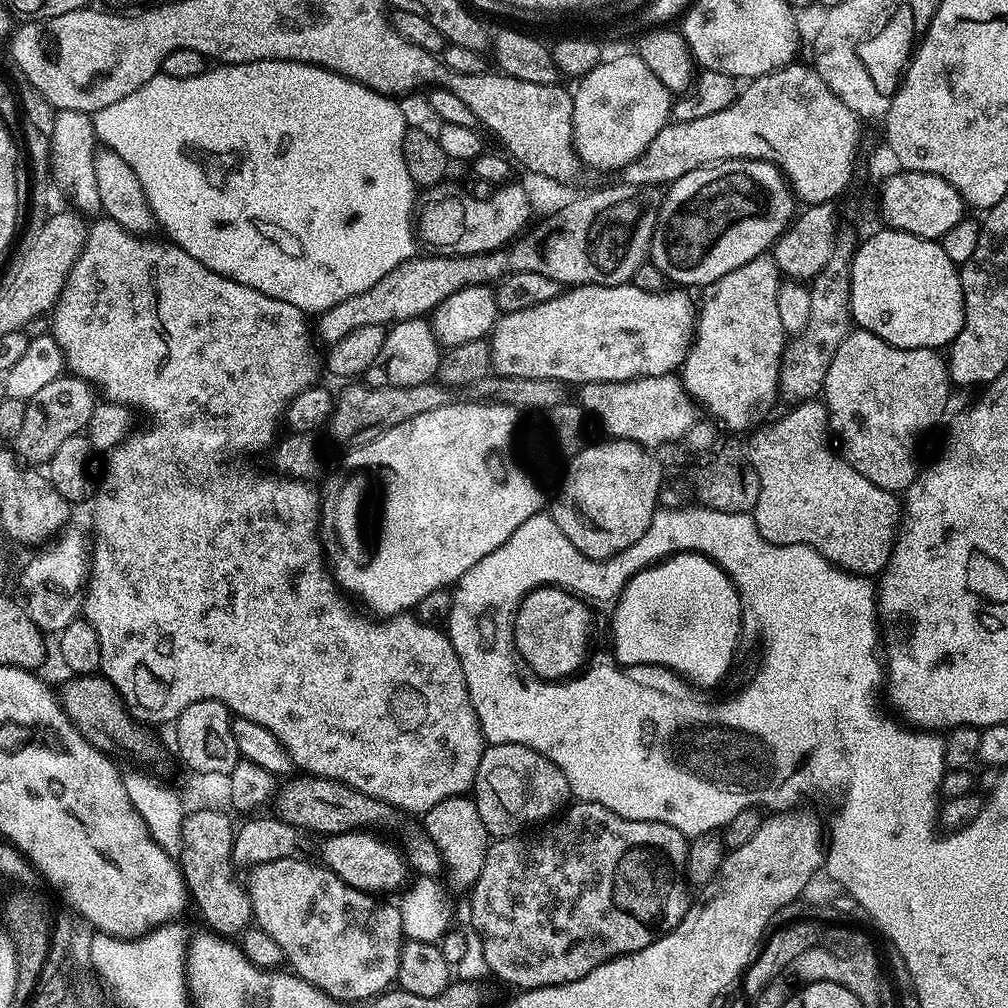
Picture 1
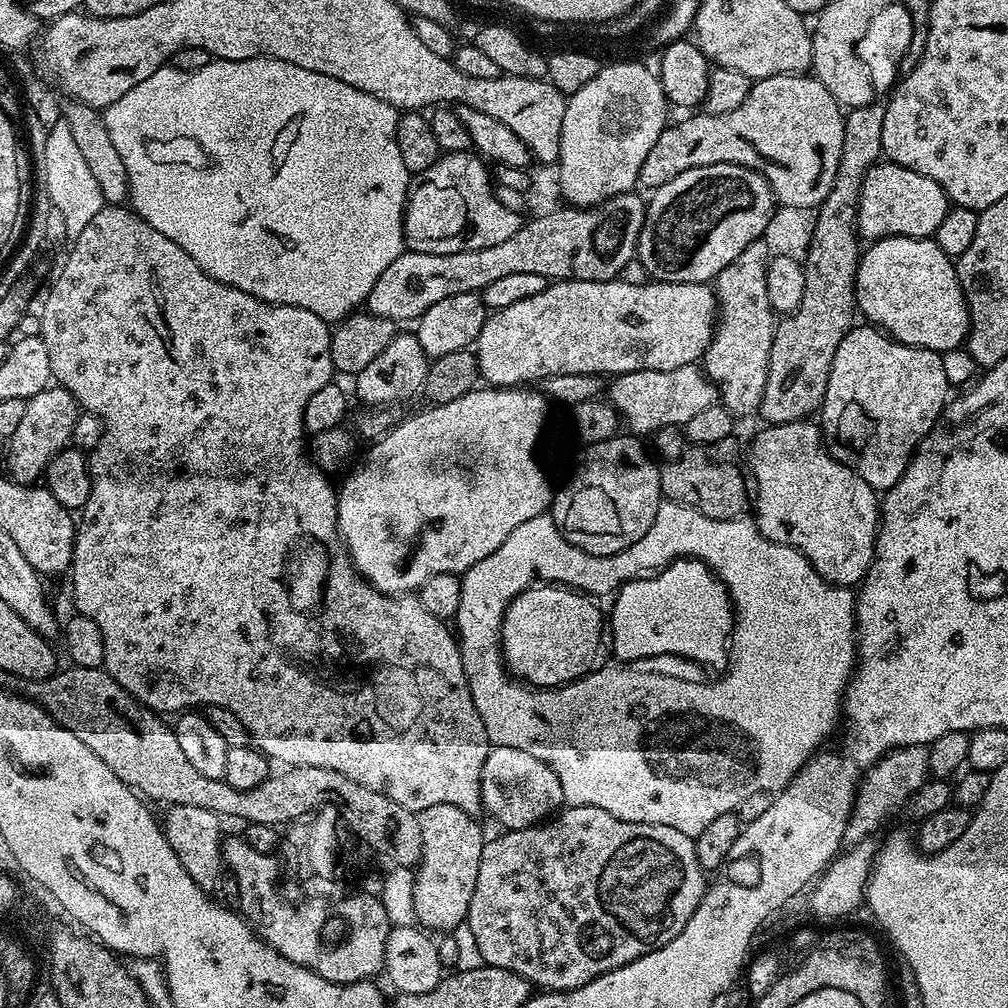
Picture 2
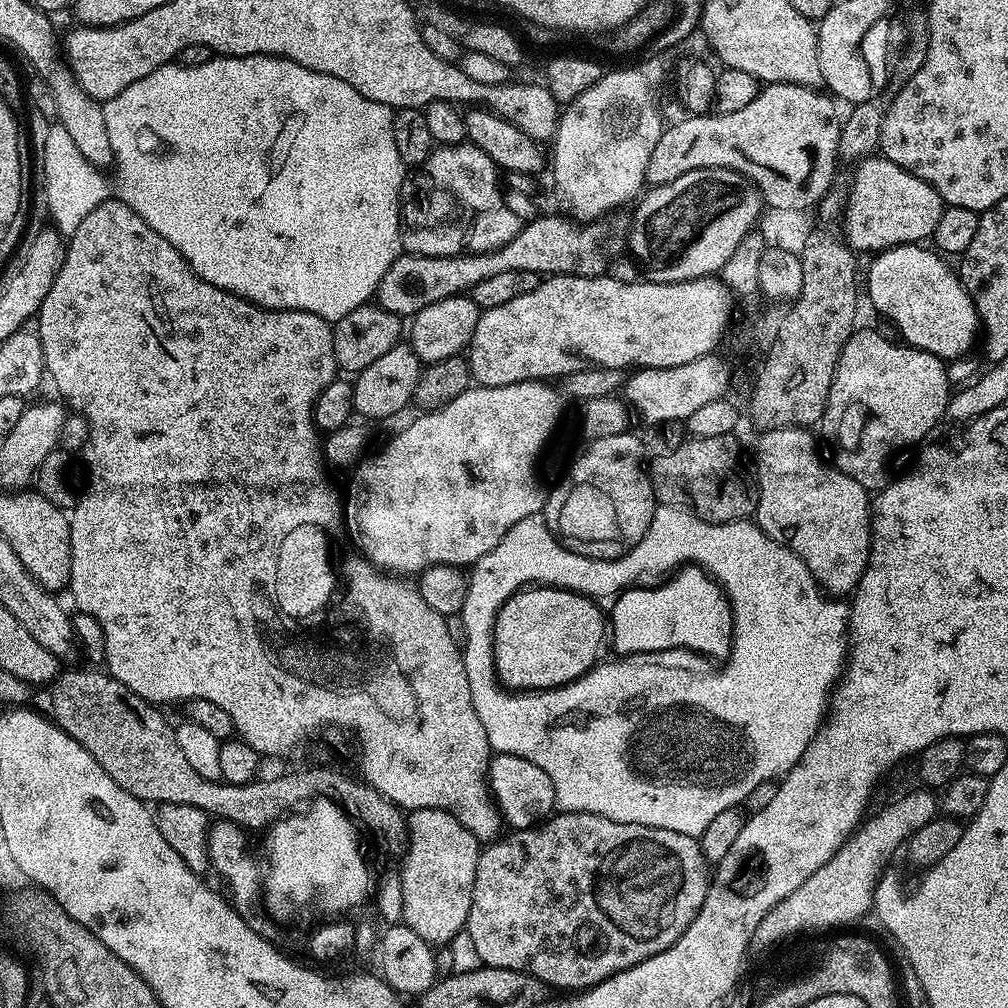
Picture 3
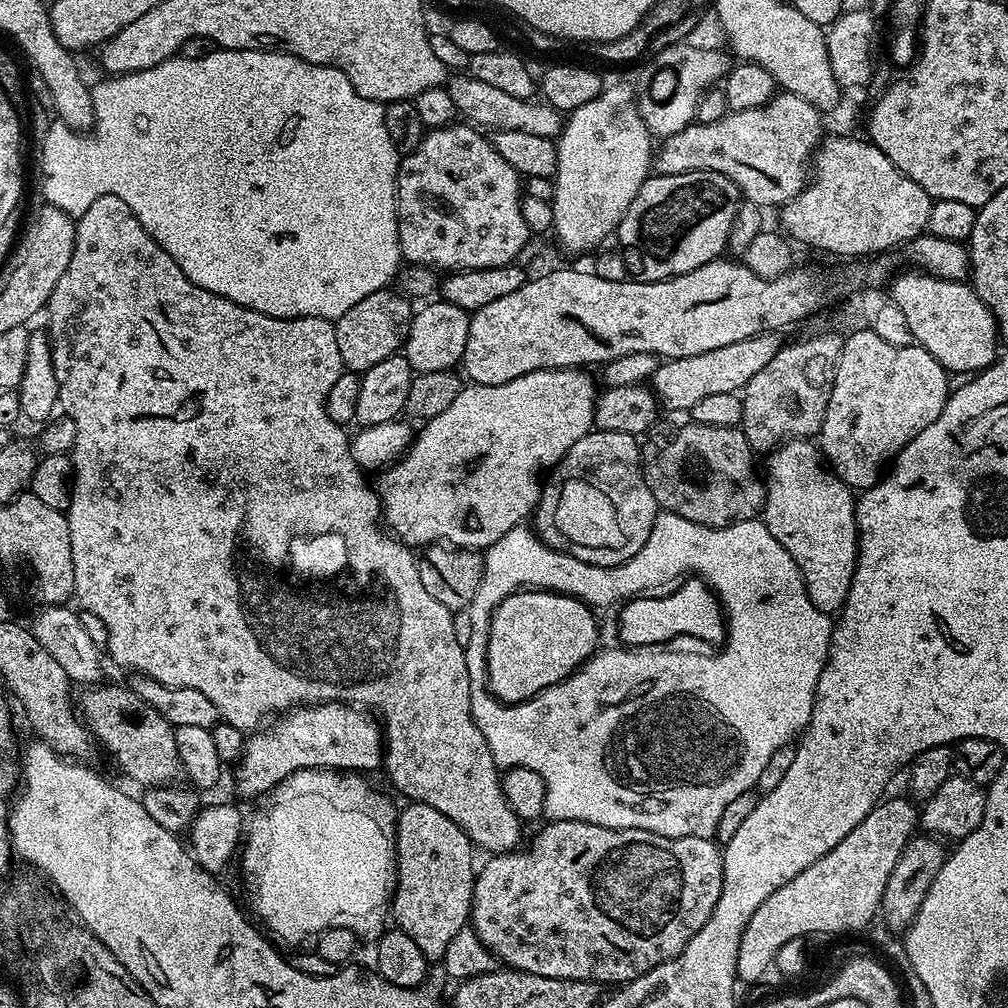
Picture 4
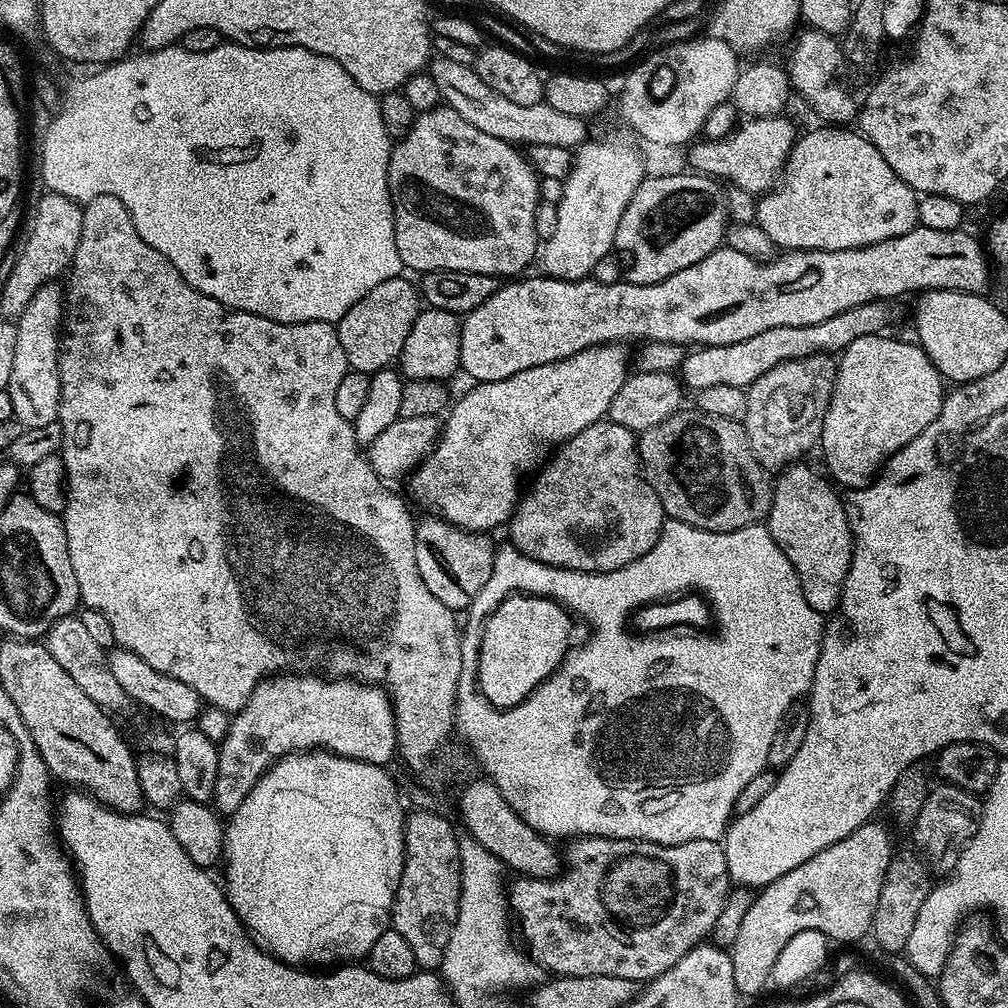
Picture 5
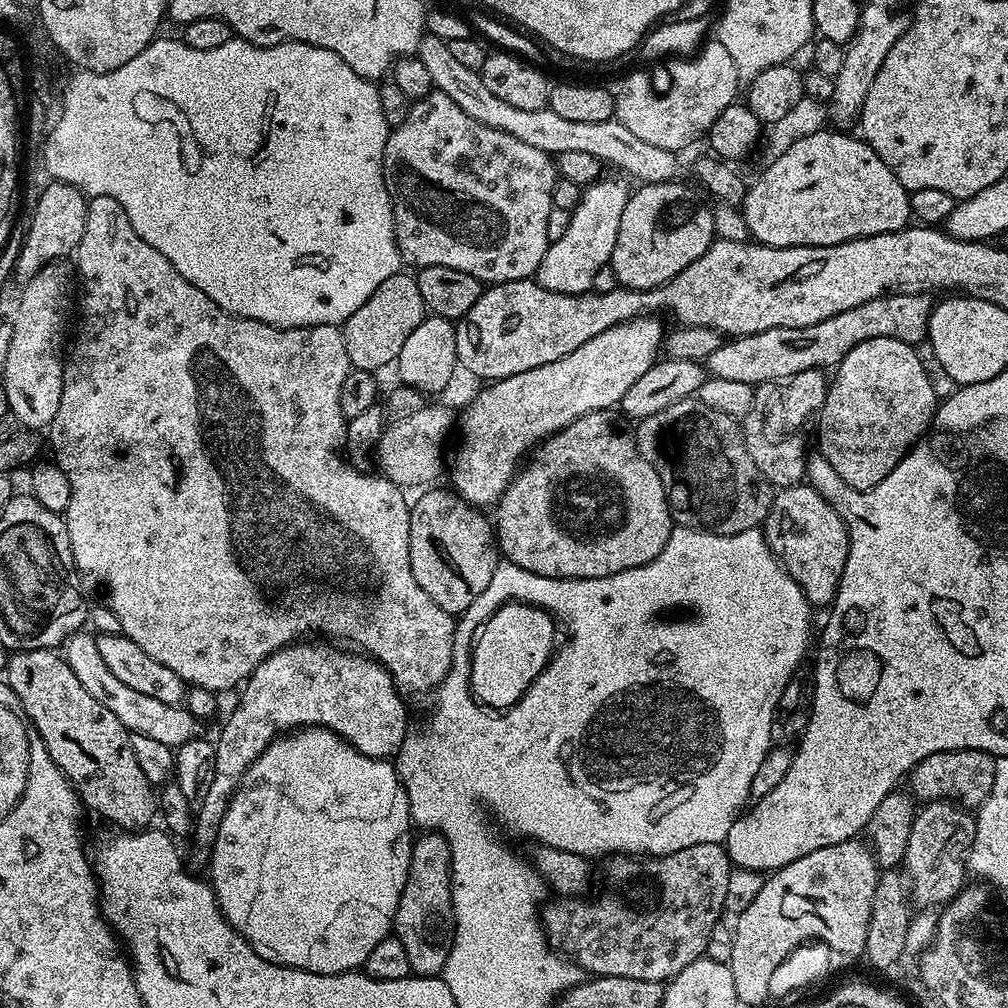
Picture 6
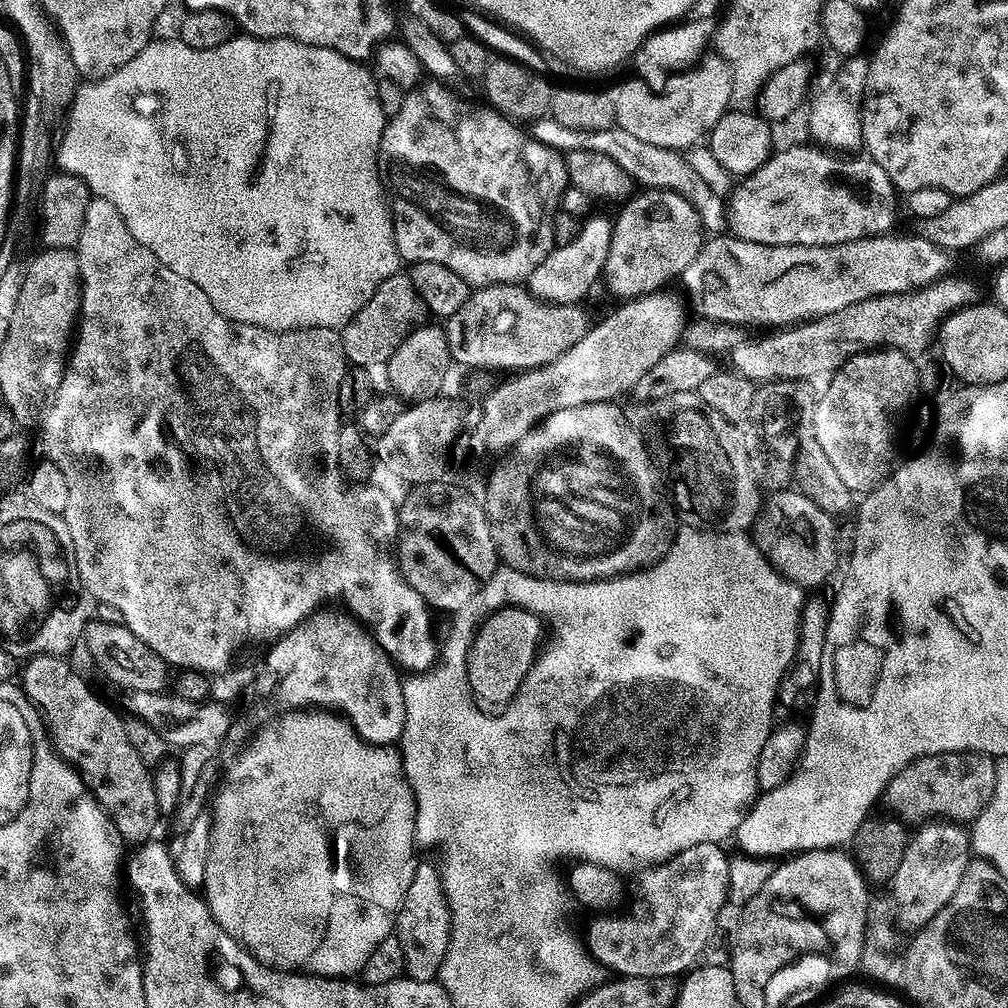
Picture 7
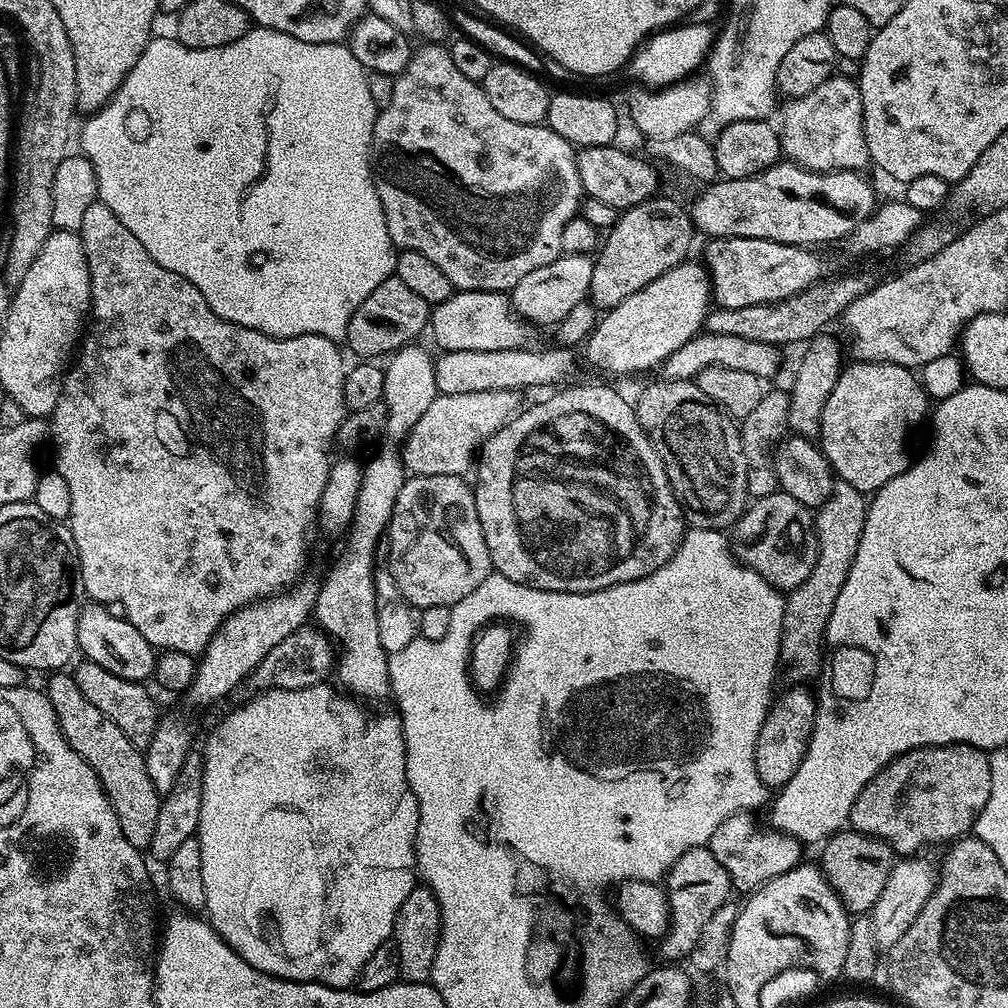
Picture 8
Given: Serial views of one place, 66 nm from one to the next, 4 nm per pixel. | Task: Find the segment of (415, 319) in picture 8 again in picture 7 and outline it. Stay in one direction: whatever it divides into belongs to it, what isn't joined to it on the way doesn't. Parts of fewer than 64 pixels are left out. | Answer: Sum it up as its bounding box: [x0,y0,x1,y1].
[340,274,426,369]

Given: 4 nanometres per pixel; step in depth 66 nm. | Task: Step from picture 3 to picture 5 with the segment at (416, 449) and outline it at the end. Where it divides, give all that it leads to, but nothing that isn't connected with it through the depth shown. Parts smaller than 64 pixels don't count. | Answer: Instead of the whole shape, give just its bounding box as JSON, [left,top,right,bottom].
[414,343,630,533]

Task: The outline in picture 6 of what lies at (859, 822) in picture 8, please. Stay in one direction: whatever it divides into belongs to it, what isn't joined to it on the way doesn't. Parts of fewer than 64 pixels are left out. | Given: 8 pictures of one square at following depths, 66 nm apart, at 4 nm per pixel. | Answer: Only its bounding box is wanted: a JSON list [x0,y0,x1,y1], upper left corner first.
[910,748,997,810]

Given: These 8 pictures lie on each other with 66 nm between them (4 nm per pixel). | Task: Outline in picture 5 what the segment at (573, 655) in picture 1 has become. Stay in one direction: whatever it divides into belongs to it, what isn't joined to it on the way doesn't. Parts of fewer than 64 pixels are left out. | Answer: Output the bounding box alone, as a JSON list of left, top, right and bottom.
[477,594,571,708]

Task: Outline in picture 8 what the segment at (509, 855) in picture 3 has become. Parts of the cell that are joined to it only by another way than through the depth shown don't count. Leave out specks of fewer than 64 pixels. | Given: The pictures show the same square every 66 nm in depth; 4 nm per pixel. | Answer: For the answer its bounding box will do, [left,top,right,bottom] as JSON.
[659,846,734,962]

